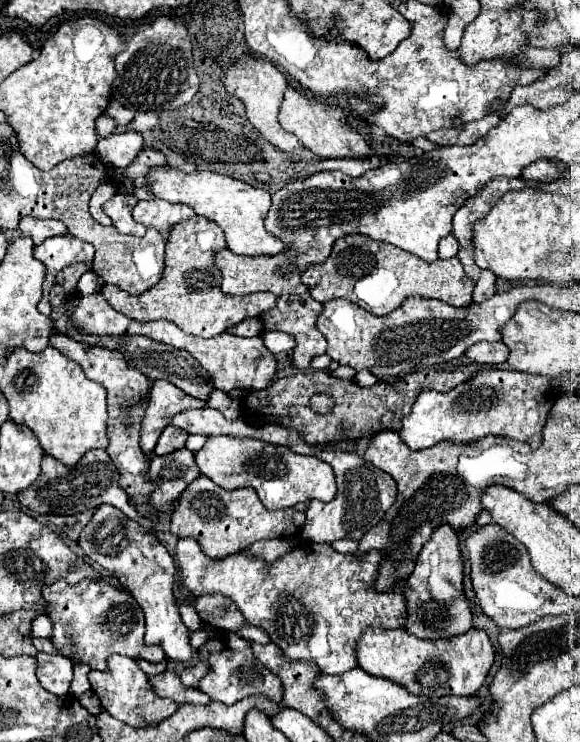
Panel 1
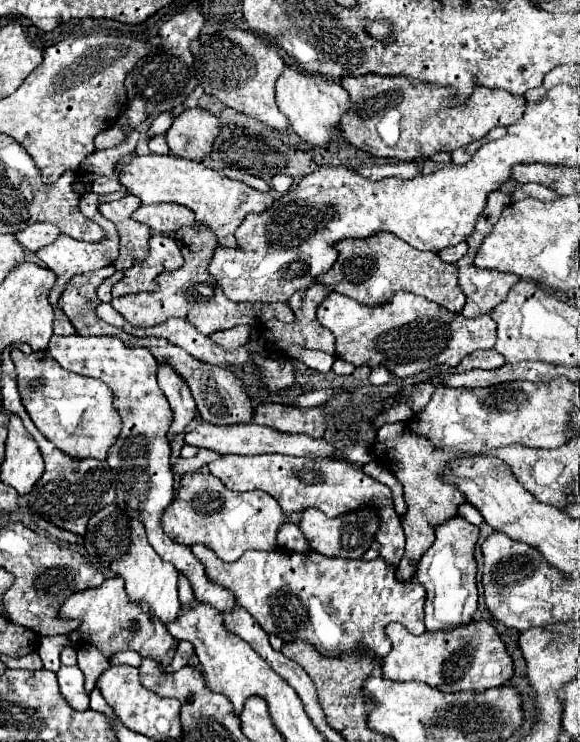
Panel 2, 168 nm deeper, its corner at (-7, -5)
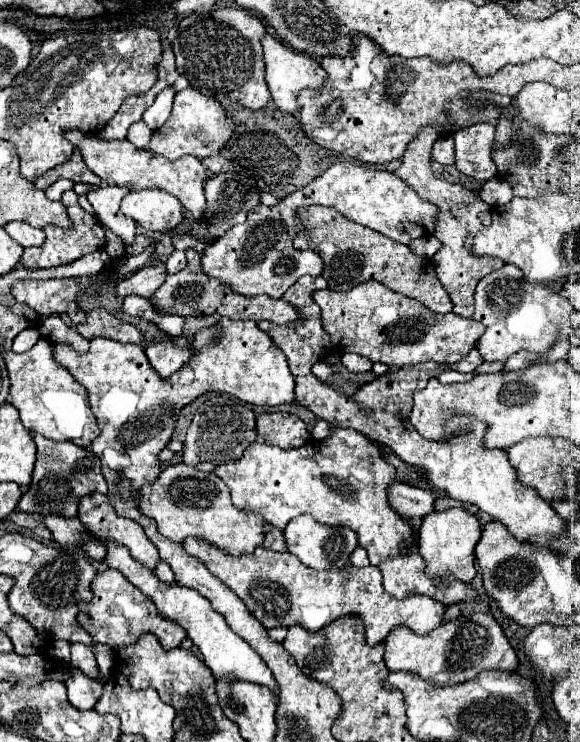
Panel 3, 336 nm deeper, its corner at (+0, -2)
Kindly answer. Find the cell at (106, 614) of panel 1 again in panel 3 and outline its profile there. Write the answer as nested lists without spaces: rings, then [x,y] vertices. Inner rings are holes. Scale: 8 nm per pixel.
[[[112,568],[100,572],[94,578],[92,592],[94,592],[94,598],[92,598],[92,602],[88,602],[88,612],[80,614],[78,622],[94,638],[94,642],[108,644],[110,648],[122,648],[122,646],[132,644],[138,636],[142,636],[142,632],[144,634],[152,632],[158,636],[160,644],[166,650],[170,650],[170,648],[180,646],[180,642],[186,638],[186,630],[182,626],[178,626],[176,622],[158,614],[152,600],[148,596],[144,596],[136,586],[132,586],[126,576],[122,576],[120,572],[116,572]]]

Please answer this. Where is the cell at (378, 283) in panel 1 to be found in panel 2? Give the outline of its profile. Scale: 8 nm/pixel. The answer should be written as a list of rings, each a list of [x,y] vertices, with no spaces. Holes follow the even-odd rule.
[[[379,233],[369,239],[343,239],[335,245],[335,249],[339,251],[339,259],[317,279],[317,283],[327,285],[335,293],[347,295],[361,305],[385,305],[397,291],[411,291],[415,295],[427,297],[429,301],[455,313],[459,313],[465,305],[463,289],[457,285],[459,273],[453,263],[441,261],[435,253],[413,249],[391,233]]]

